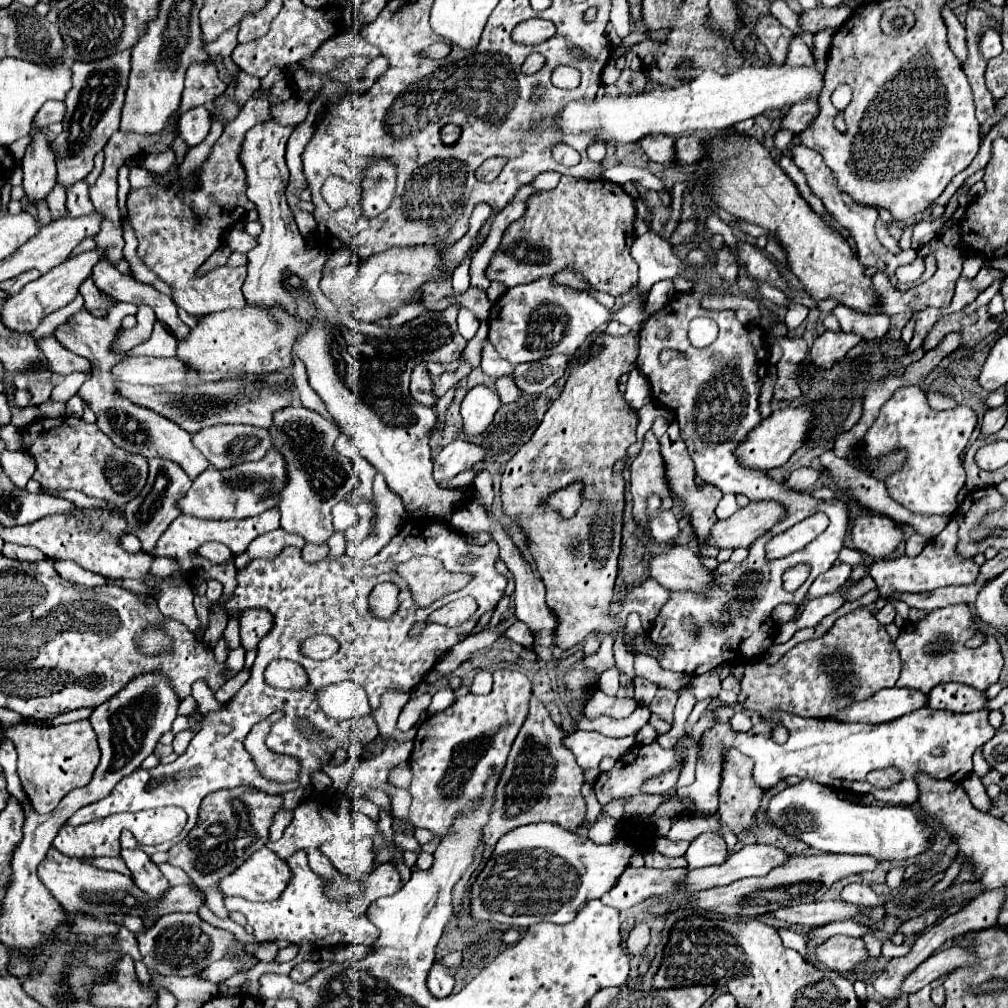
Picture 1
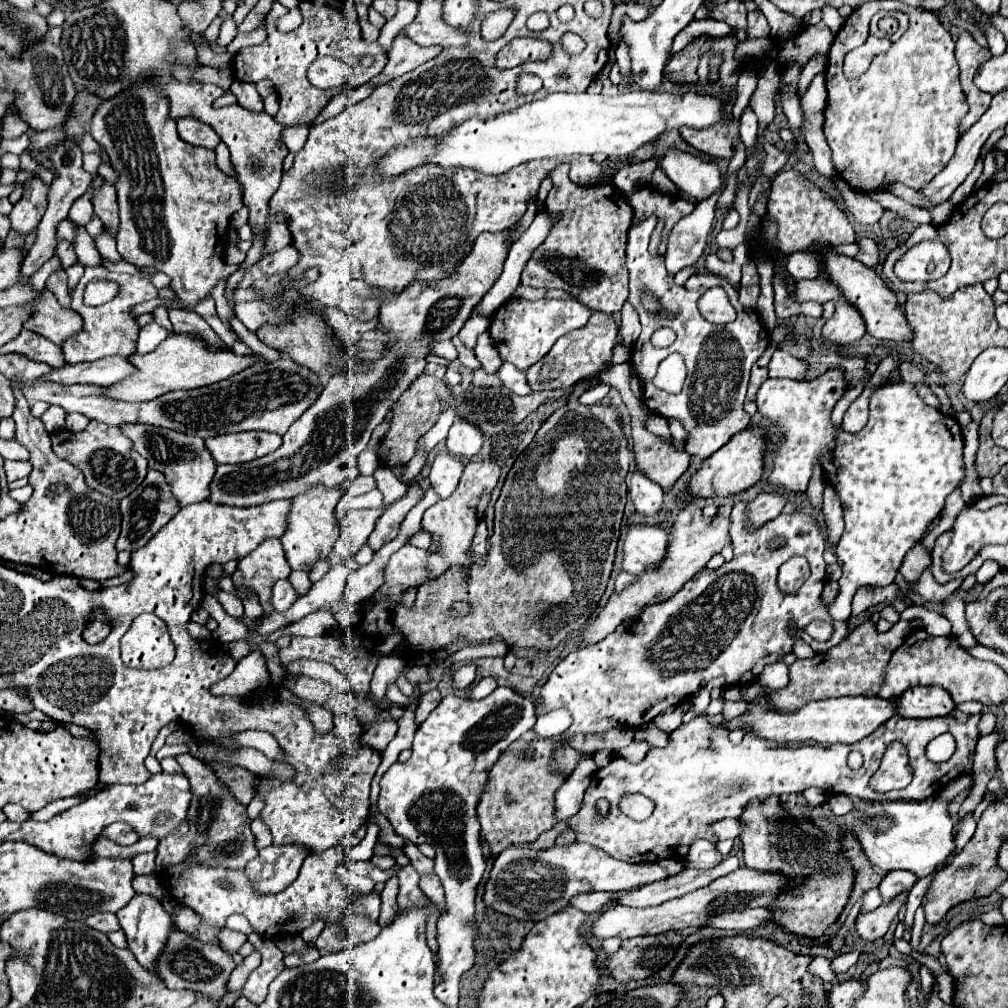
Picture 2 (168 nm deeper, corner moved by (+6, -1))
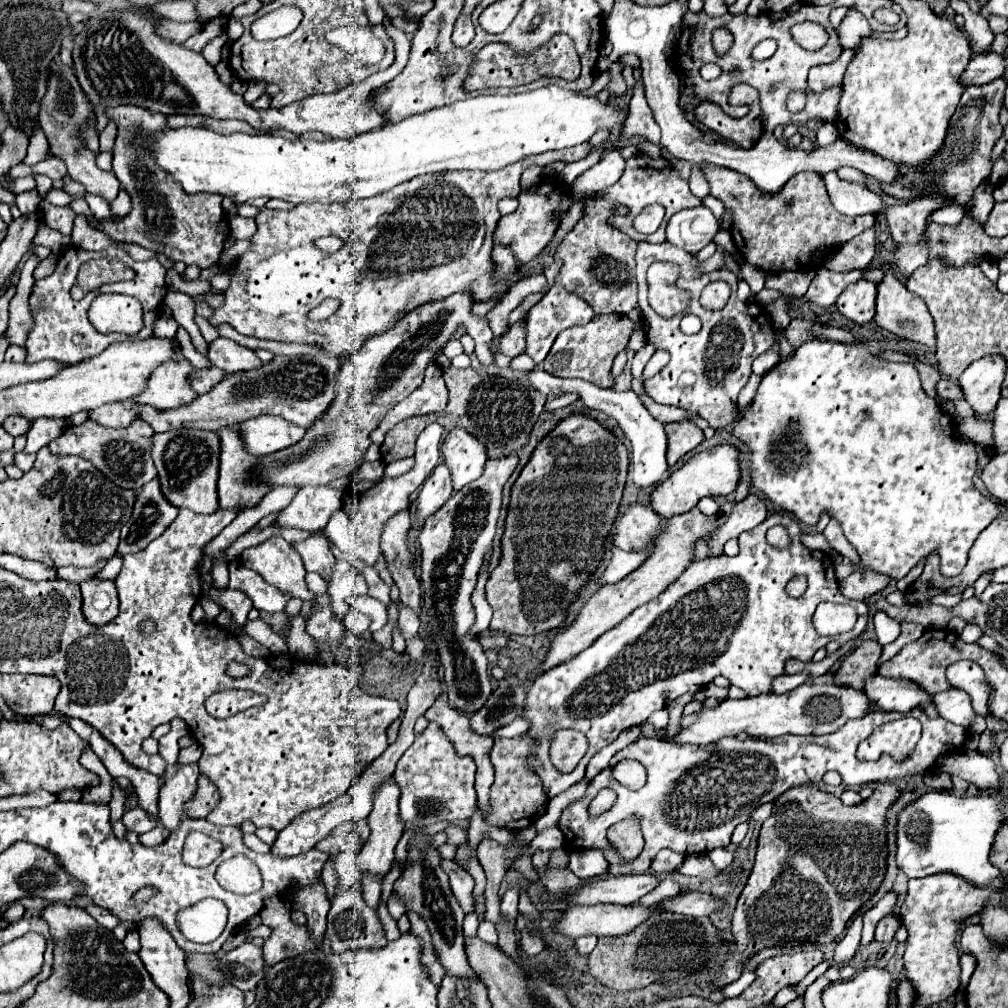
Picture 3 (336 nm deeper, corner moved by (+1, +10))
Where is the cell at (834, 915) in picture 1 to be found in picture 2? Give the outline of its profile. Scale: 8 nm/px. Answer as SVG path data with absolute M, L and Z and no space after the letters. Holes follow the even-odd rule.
M761 907L761 909L747 909L747 911L733 911L725 915L717 915L715 919L709 919L709 927L721 927L721 929L737 929L737 931L747 931L755 929L771 919L771 909Z

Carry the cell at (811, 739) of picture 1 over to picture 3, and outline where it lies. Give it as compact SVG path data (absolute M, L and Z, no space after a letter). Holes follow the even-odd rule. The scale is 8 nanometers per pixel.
M914 708L906 716L912 716L922 722L922 738L918 740L918 746L914 748L912 756L908 756L908 760L902 760L902 764L896 764L890 756L880 756L880 760L876 762L860 762L854 756L858 744L866 740L866 736L870 736L874 728L878 728L884 722L896 720L898 716L900 712L874 710L868 716L862 716L860 720L848 720L848 724L844 724L840 730L826 735L787 734L772 739L748 737L746 740L724 738L708 746L676 746L656 738L640 738L638 742L616 752L608 768L602 770L588 784L588 792L580 800L576 800L576 804L564 808L558 822L560 830L564 832L564 848L600 848L608 860L608 874L612 876L644 874L652 858L662 848L670 848L680 854L702 854L712 852L714 848L726 848L730 844L734 828L746 822L752 810L776 800L788 788L802 786L808 782L820 782L828 770L840 772L844 784L860 786L868 782L884 782L924 774L936 764L936 758L940 754L964 750L964 744L970 734L966 728L956 726L944 718L930 720L922 710ZM620 760L638 760L646 768L648 782L640 790L630 790L612 776L612 768ZM602 788L612 788L618 798L608 812L592 818L588 816L588 802L592 802ZM630 816L640 818L640 828L646 844L642 854L634 862L620 862L616 850L606 840L606 830L612 824Z

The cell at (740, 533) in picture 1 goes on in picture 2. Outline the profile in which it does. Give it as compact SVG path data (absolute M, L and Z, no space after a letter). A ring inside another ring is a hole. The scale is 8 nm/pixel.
M689 503L673 523L671 543L669 543L665 561L659 567L649 567L633 585L627 585L621 595L611 595L607 605L605 605L605 609L597 615L595 621L591 621L587 625L583 641L579 645L589 645L589 643L601 641L609 633L613 633L619 623L623 623L629 617L635 617L641 607L651 605L655 601L665 601L671 595L675 595L685 585L687 579L691 579L697 571L701 571L709 563L709 559L713 555L721 553L721 549L731 543L729 527L731 527L731 519L729 517L721 517L721 515L705 517L703 511L697 505Z

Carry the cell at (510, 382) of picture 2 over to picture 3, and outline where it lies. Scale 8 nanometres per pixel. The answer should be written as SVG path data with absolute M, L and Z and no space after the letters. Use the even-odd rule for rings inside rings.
M542 368L530 372L528 376L530 376L532 386L546 396L560 396L560 394L566 394L566 392L576 392L578 398L584 402L584 406L588 406L590 410L600 410L600 412L612 416L620 424L622 432L628 436L628 440L632 444L632 478L634 478L634 484L640 486L640 488L660 484L664 472L668 470L668 464L666 464L668 438L666 438L666 432L664 432L664 424L650 416L650 412L642 406L642 402L638 400L638 396L632 390L626 390L626 392L604 390L604 388L598 388L598 386L586 382L586 380L556 378L556 376L544 372Z

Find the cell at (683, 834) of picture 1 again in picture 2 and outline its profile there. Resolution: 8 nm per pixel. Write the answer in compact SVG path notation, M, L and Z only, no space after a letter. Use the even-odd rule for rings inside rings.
M721 819L711 825L711 831L713 831L713 835L717 835L717 839L735 839L739 835L741 827L739 827L739 821L735 821L735 819Z

